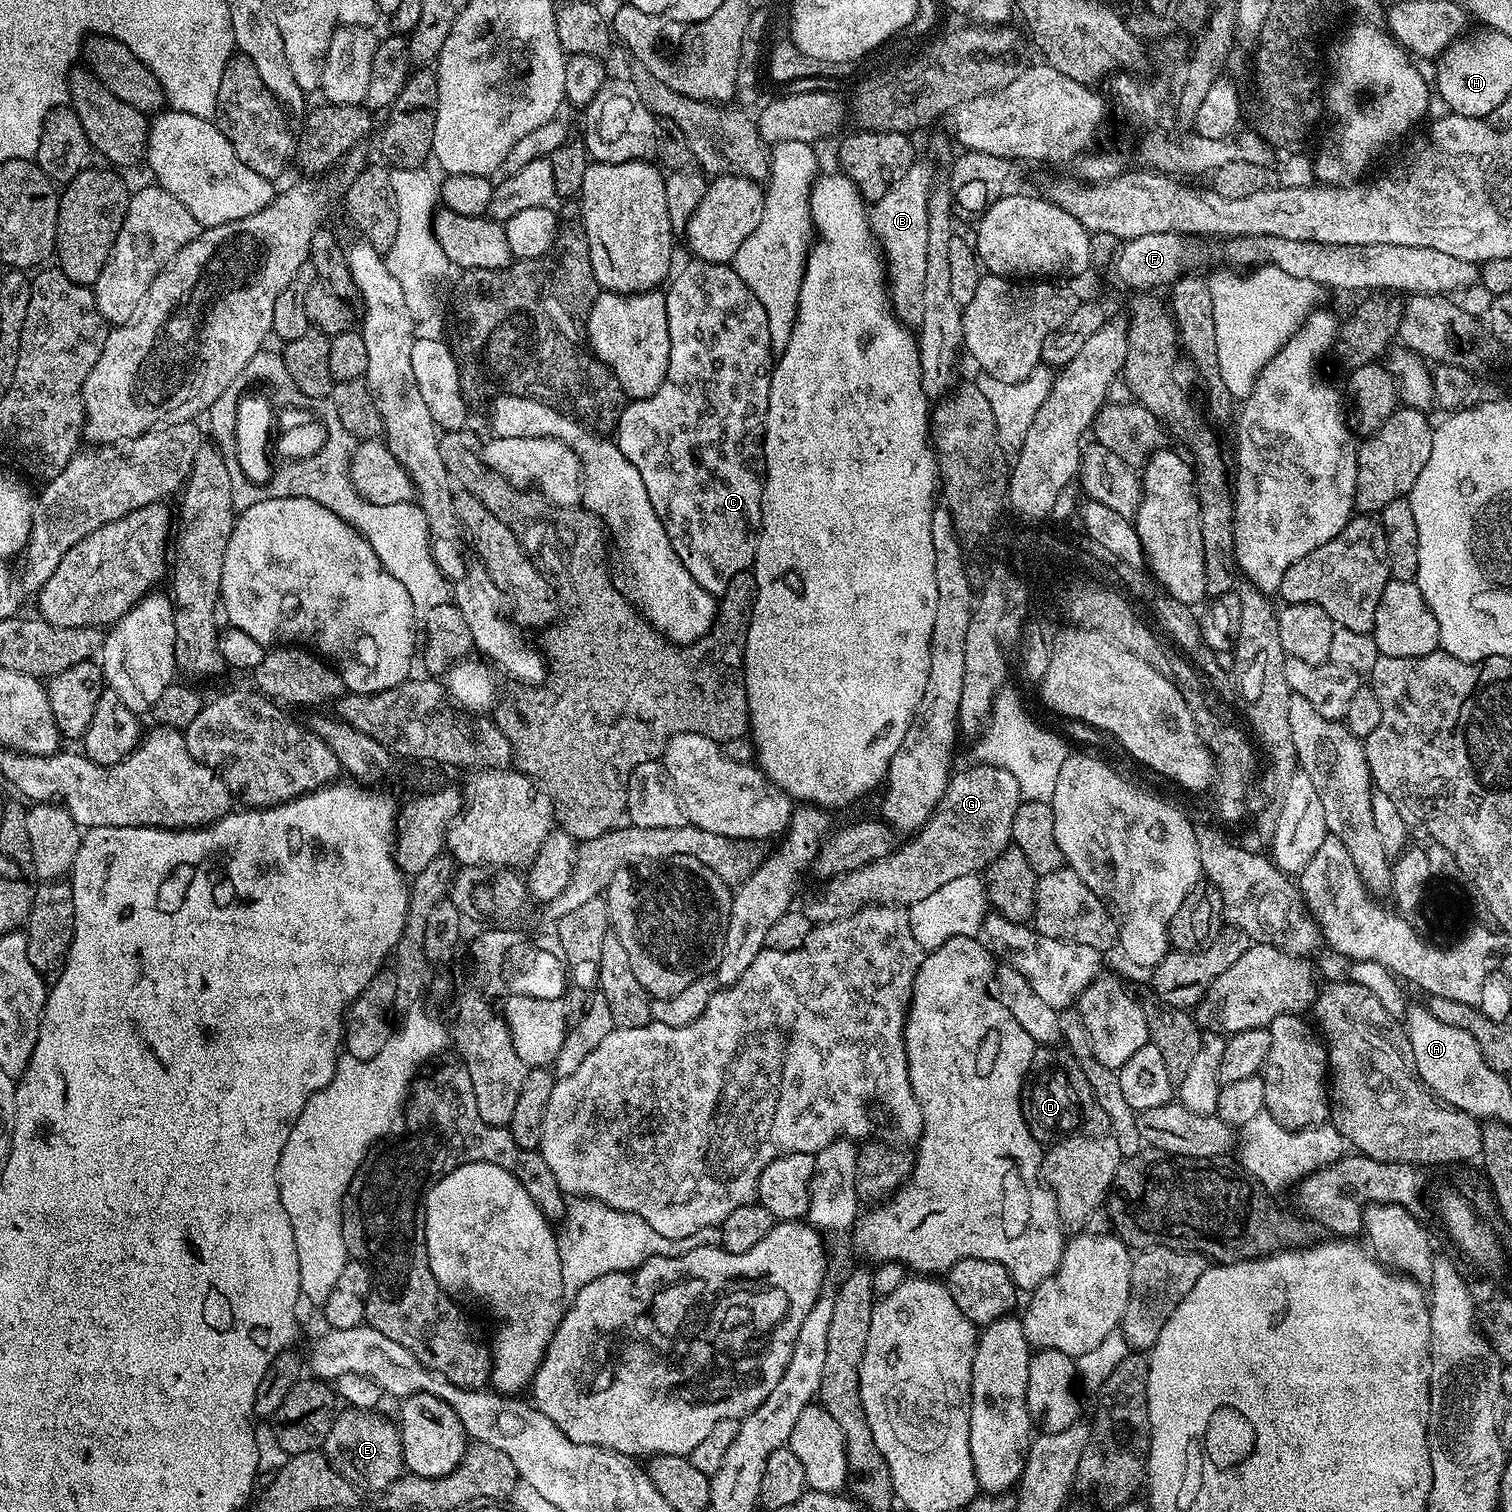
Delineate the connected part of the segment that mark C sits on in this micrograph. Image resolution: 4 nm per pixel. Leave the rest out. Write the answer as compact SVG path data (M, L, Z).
M691 263L671 277L664 292L666 322L670 330L670 366L666 370L666 378L662 386L658 386L658 390L650 394L650 398L625 403L614 429L614 439L622 454L626 454L626 458L630 458L638 474L642 474L646 494L650 494L650 502L658 518L664 523L664 529L670 538L670 546L674 546L674 554L678 554L682 566L686 566L686 570L690 572L694 582L702 586L702 590L723 594L728 591L728 584L734 578L734 574L749 571L756 562L756 537L760 535L764 493L764 419L768 413L774 353L770 346L770 322L766 322L764 300L756 297L759 295L736 273L735 267L728 264Z

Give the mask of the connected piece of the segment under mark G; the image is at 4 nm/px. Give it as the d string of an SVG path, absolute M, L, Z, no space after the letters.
M983 762L958 772L949 779L938 806L932 809L932 817L909 839L909 844L901 843L886 858L878 858L858 870L831 877L821 892L814 893L802 905L813 925L845 920L870 904L917 904L926 894L946 886L946 882L954 882L954 878L983 873L998 854L1010 847L1014 814L1022 802L1014 774Z

